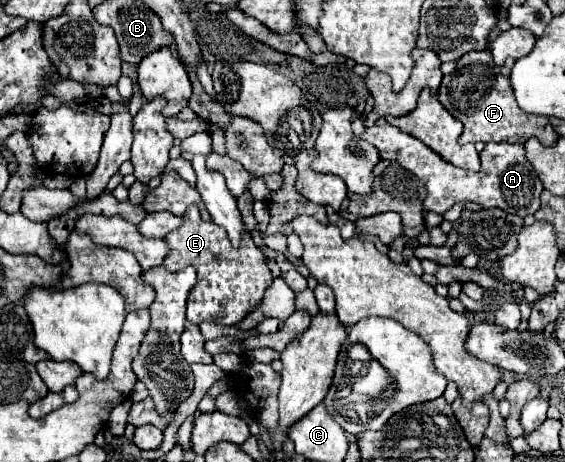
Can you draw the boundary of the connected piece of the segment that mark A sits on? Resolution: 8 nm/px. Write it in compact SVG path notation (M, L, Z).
M355 115L351 125L356 136L371 142L379 150L381 158L399 162L403 168L411 170L423 182L423 186L427 188L427 198L423 200L423 208L427 212L443 214L457 202L477 202L483 208L501 208L505 212L519 214L521 218L535 214L539 210L539 196L543 184L537 178L535 170L531 168L529 160L525 158L525 148L521 144L509 144L509 142L485 144L481 152L481 170L469 172L449 164L441 156L435 156L435 152L429 146L425 146L423 142L405 132L399 132L397 128L387 124L385 118L379 118L373 126L366 128L359 115Z

